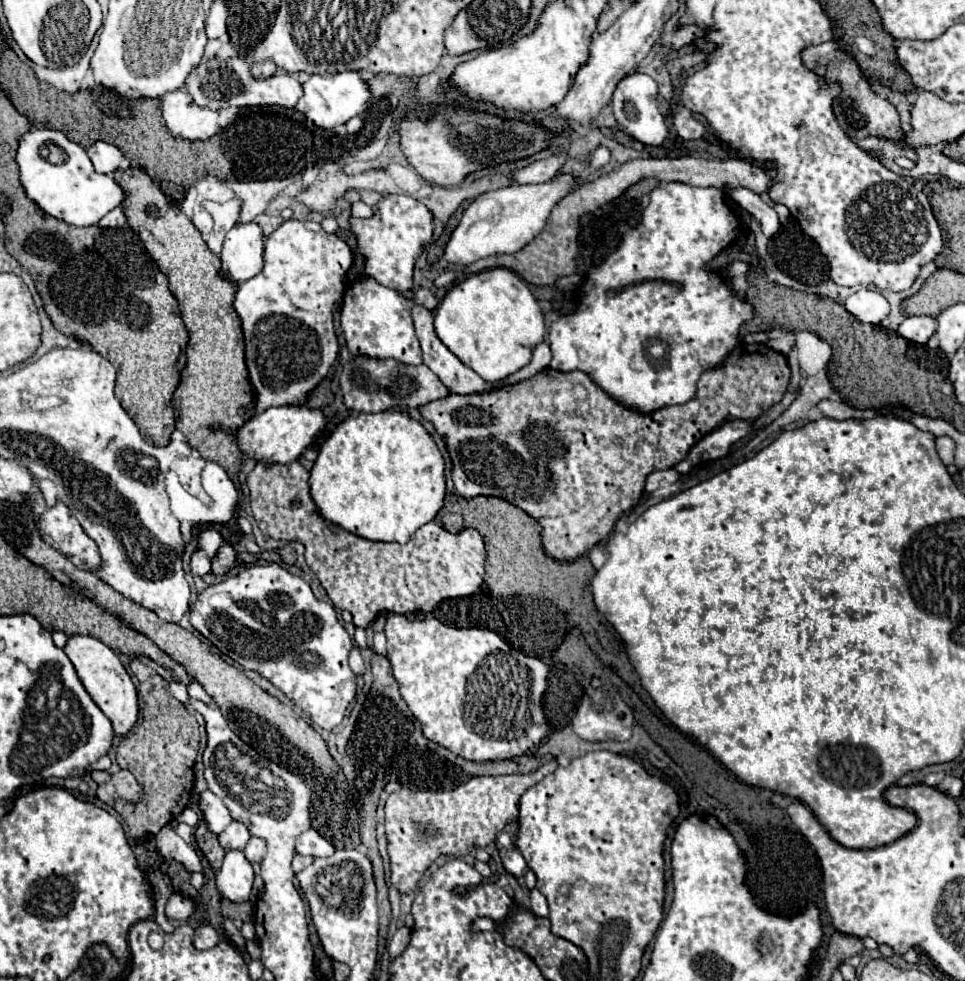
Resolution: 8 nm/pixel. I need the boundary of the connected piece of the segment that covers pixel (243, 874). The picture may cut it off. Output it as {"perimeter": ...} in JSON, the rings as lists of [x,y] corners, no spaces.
{"perimeter":[[[228,851],[222,869],[216,875],[218,891],[232,903],[244,903],[250,897],[254,883],[254,869],[242,851]]]}

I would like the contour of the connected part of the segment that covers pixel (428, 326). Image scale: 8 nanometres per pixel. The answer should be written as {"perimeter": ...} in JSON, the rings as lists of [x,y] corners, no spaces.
{"perimeter":[[[416,305],[412,309],[414,329],[422,347],[424,363],[440,377],[440,381],[448,387],[450,393],[470,395],[470,393],[484,393],[490,391],[490,383],[484,381],[478,373],[466,367],[436,335],[434,331],[434,317],[426,307]]]}

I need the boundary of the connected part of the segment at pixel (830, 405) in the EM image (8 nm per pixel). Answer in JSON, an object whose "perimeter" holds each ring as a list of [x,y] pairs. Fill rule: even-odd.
{"perimeter":[[[822,399],[818,405],[816,405],[822,415],[826,417],[832,417],[832,419],[870,419],[874,415],[880,415],[878,411],[874,409],[866,409],[866,411],[860,411],[860,409],[854,409],[846,403],[838,403],[838,401],[830,401],[830,399]]]}

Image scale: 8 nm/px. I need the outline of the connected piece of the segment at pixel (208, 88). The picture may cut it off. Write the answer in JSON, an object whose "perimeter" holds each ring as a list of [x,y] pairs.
{"perimeter":[[[232,57],[228,61],[204,59],[188,77],[184,89],[192,95],[194,103],[206,105],[212,109],[226,107],[250,107],[250,105],[278,105],[278,107],[294,107],[302,97],[302,83],[288,73],[274,75],[270,79],[252,79],[248,73],[248,65]]]}

